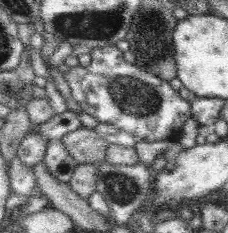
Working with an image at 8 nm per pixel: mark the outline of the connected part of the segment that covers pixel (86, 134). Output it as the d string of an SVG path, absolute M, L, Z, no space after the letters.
M84 126L72 130L60 139L68 153L74 157L77 164L92 164L104 162L106 160L106 150L110 143L105 137L101 137L94 129Z

